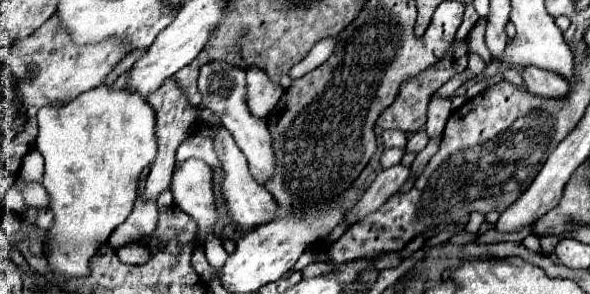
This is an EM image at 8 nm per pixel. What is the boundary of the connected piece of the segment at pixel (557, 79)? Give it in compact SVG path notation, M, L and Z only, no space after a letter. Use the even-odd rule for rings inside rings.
M529 65L521 75L527 89L539 97L565 97L569 93L569 81L559 73L543 71L535 65Z

